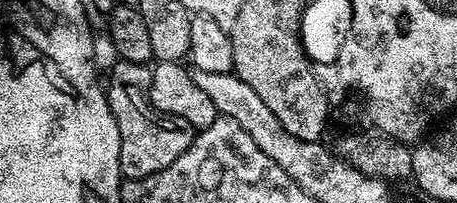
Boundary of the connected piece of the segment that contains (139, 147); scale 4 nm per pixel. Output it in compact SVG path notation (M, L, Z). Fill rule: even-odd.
M117 61L116 65L110 71L110 77L106 82L106 93L112 118L118 120L118 132L120 133L120 173L125 179L145 178L154 172L162 172L162 168L170 168L186 148L195 140L197 130L186 120L181 118L169 118L161 116L156 109L152 107L152 101L148 95L148 85L152 83L152 76L149 67L143 62L125 62Z

